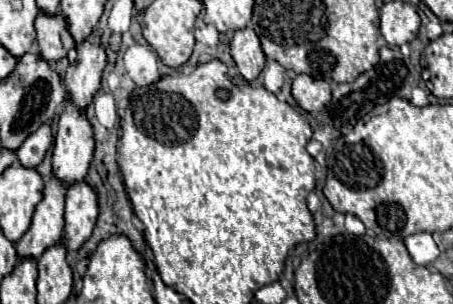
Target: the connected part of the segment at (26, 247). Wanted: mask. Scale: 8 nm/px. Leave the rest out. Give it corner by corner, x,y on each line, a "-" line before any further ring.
51,179
45,185
43,201
37,205
29,231
17,241
17,257
33,257
35,261
41,253
61,241
63,235
63,209
65,207
65,189
57,179

